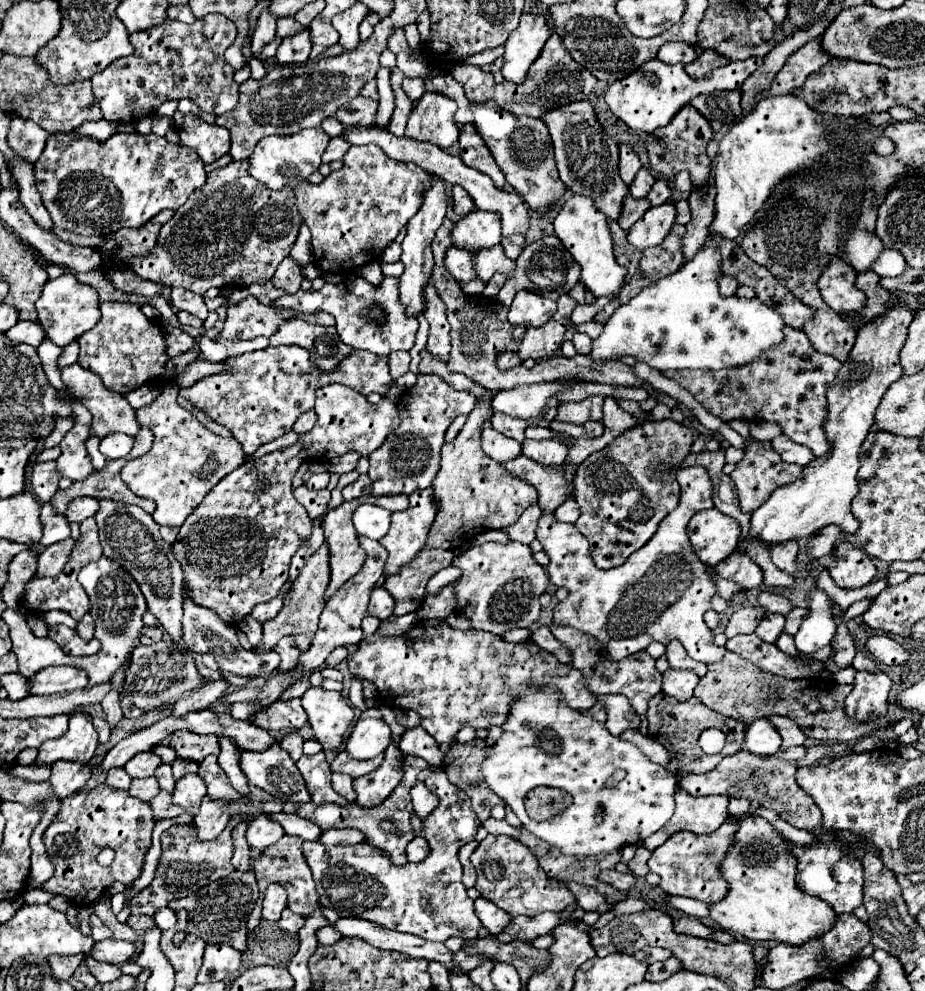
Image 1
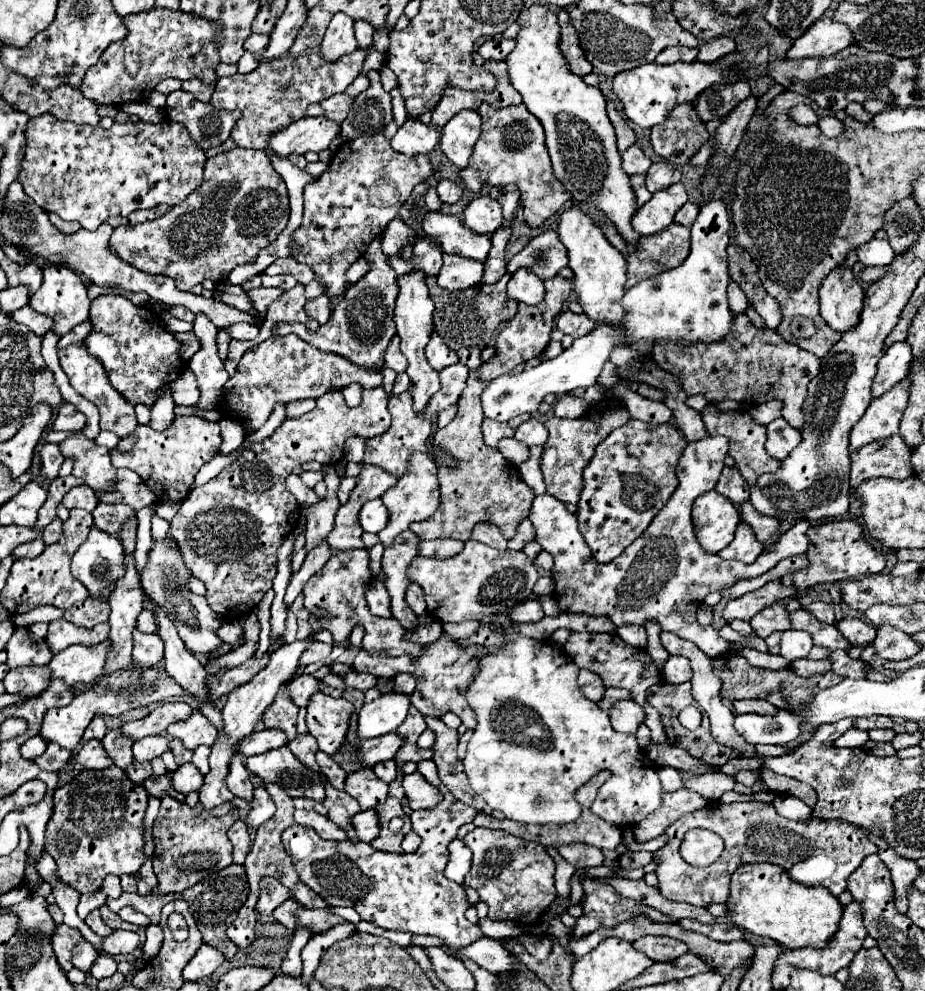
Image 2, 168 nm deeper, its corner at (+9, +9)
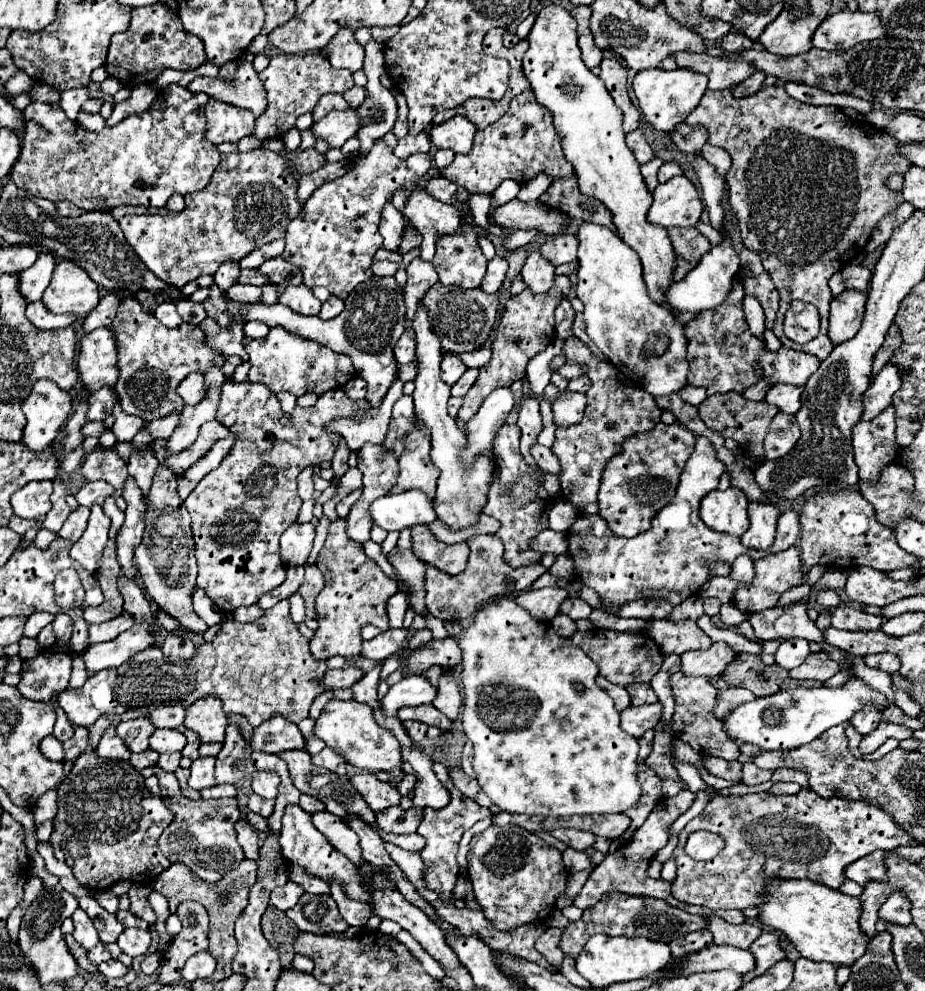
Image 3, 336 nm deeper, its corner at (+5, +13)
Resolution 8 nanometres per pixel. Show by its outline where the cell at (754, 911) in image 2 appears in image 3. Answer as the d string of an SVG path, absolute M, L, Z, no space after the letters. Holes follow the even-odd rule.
M774 879L768 883L768 901L764 905L760 905L760 921L780 933L784 933L800 951L802 957L810 959L810 961L826 961L832 963L836 967L852 967L854 961L858 957L862 957L866 953L868 941L870 937L860 929L860 919L862 915L862 901L858 897L850 897L840 893L838 889L830 889L818 883L808 883L808 881L782 881L782 879Z

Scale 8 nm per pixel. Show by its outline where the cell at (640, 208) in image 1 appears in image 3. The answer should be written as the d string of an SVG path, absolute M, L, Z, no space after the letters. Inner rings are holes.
M654 157L652 161L640 165L640 173L642 173L644 183L646 183L646 187L648 187L650 191L654 191L656 185L658 185L658 177L656 177L656 173L658 173L658 169L660 169L662 165L664 165L664 161L658 159L658 157Z

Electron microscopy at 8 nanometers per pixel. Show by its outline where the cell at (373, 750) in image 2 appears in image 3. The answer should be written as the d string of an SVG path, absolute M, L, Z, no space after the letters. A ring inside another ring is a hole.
M404 721L404 727L406 727L408 735L412 735L412 739L414 739L416 743L420 743L420 741L426 737L428 725L424 725L424 723L420 723L420 721Z

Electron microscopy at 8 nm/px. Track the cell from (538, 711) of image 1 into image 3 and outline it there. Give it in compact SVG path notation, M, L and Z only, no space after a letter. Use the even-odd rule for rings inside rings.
M508 597L490 601L484 607L480 607L480 611L474 617L474 623L462 633L458 643L462 649L460 681L464 685L462 725L464 725L466 737L474 745L472 765L474 765L474 771L478 773L478 785L488 793L492 803L498 803L498 807L502 811L508 811L508 813L526 813L526 815L542 815L542 817L548 817L548 815L570 817L570 815L590 815L590 813L622 813L622 811L626 811L638 803L638 799L640 799L640 783L636 777L636 771L638 771L636 757L638 757L638 749L640 749L638 741L620 729L620 715L614 709L612 699L596 685L598 667L596 667L596 663L592 663L592 659L580 647L576 647L570 639L560 637L548 621L540 621L540 619L534 619L532 615L528 615L528 611L524 611L514 599L508 599ZM574 681L582 683L586 687L586 691L578 693L574 689Z

